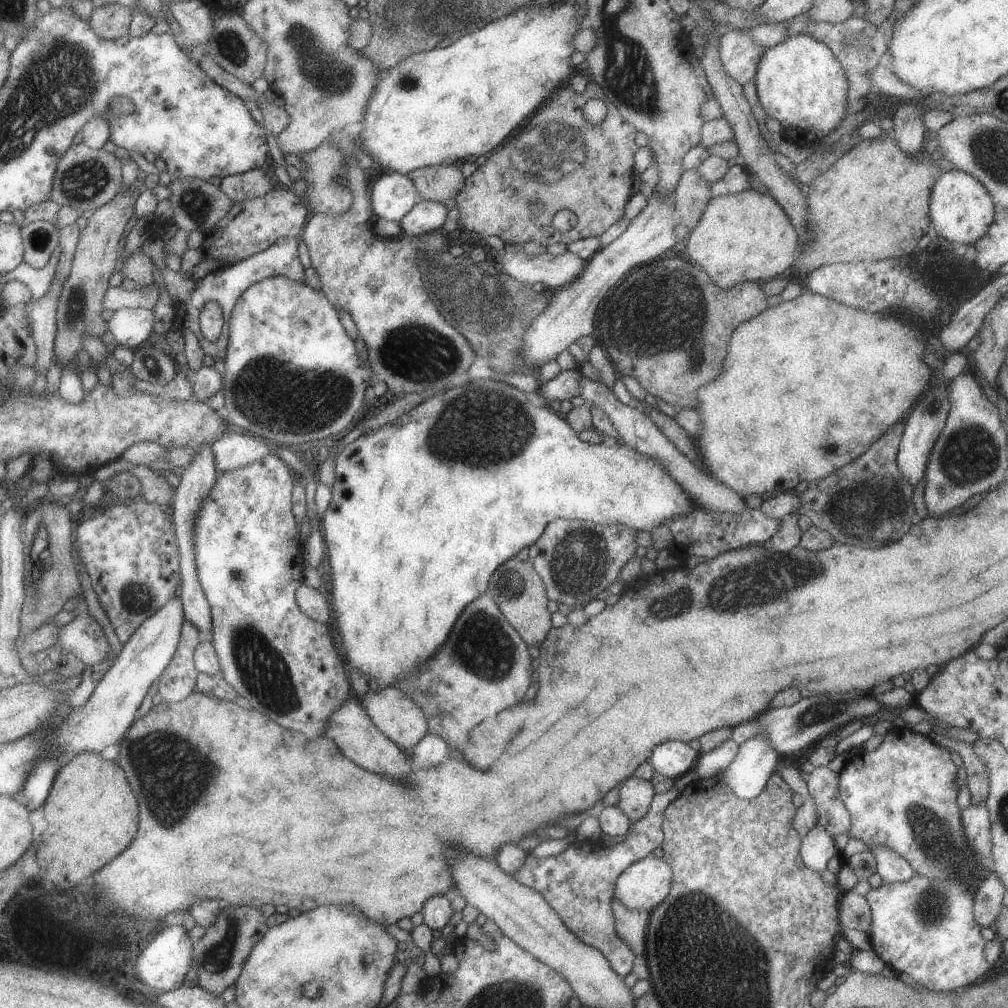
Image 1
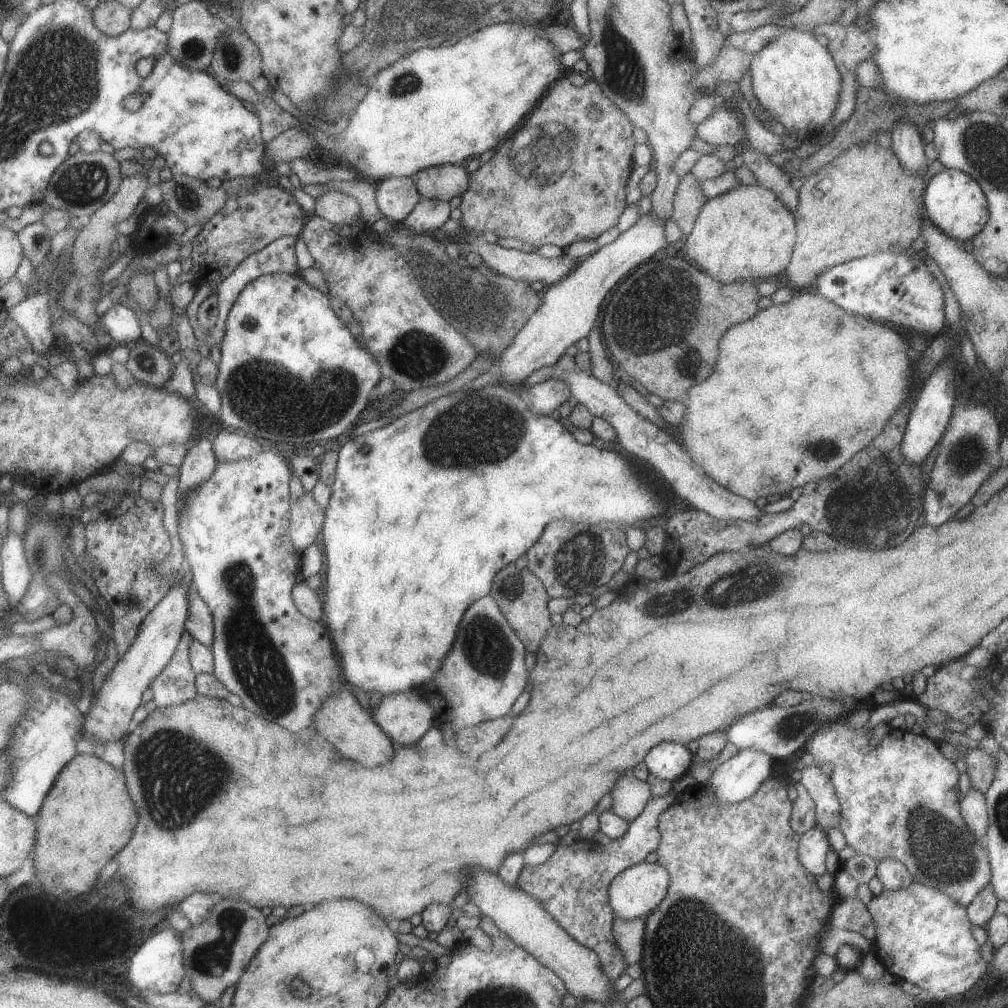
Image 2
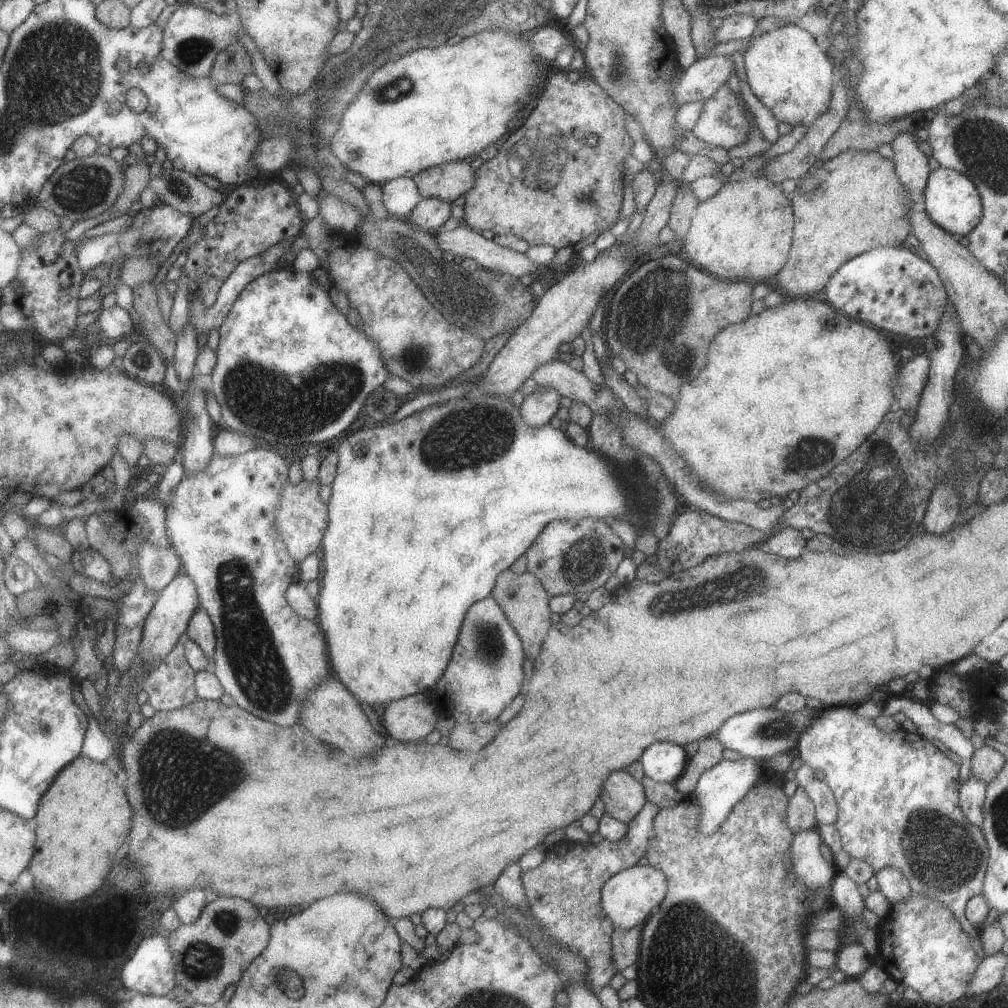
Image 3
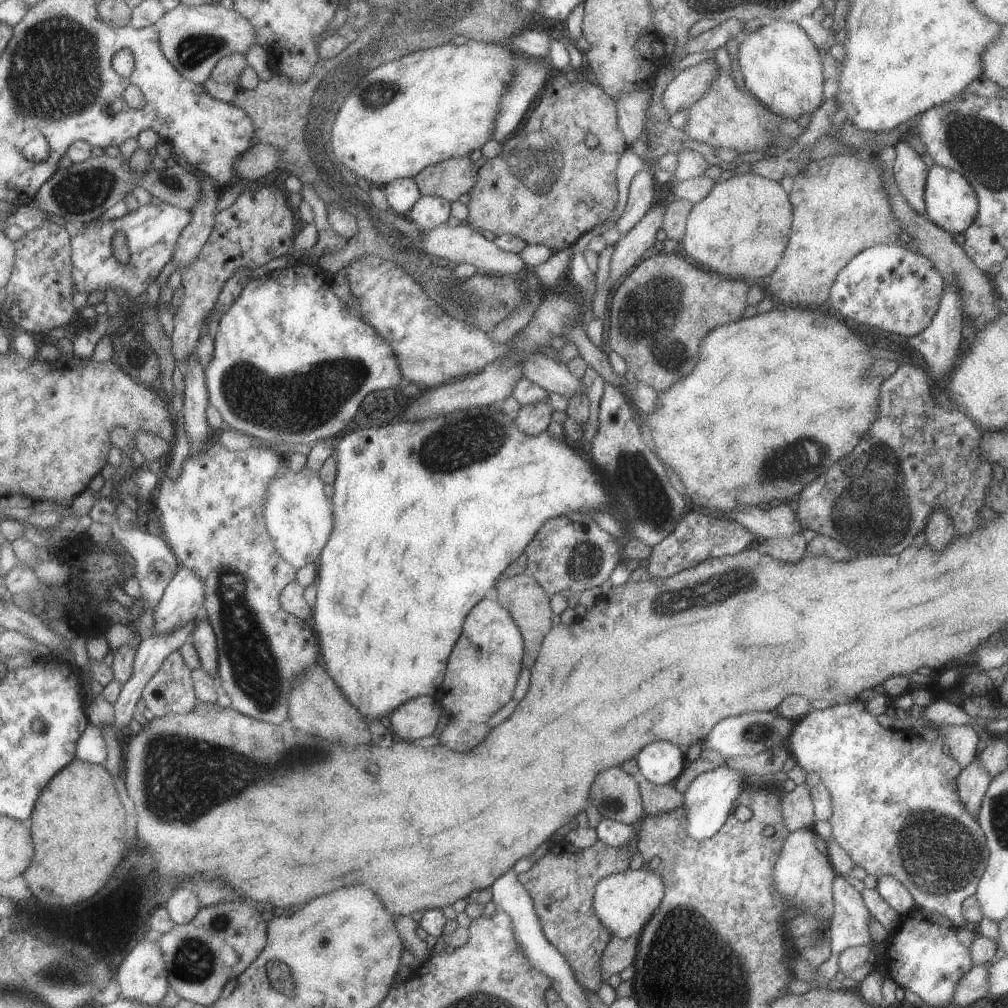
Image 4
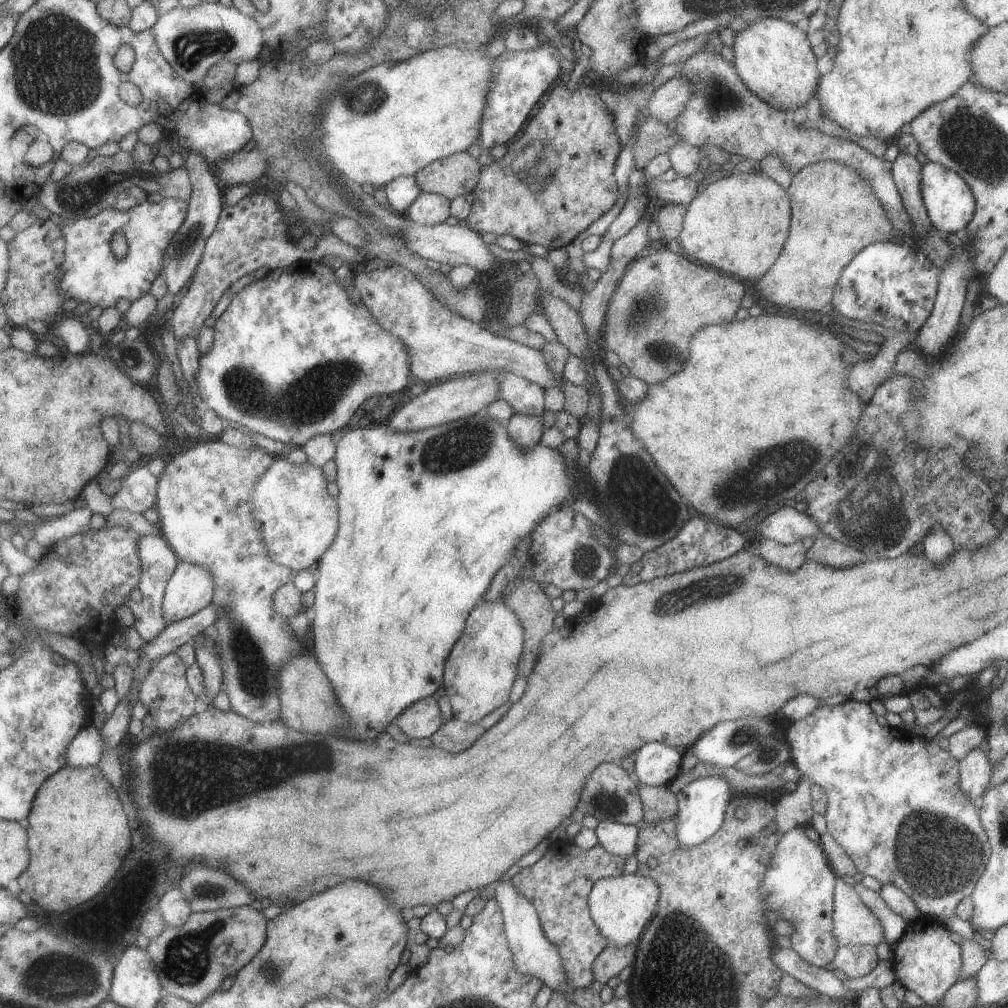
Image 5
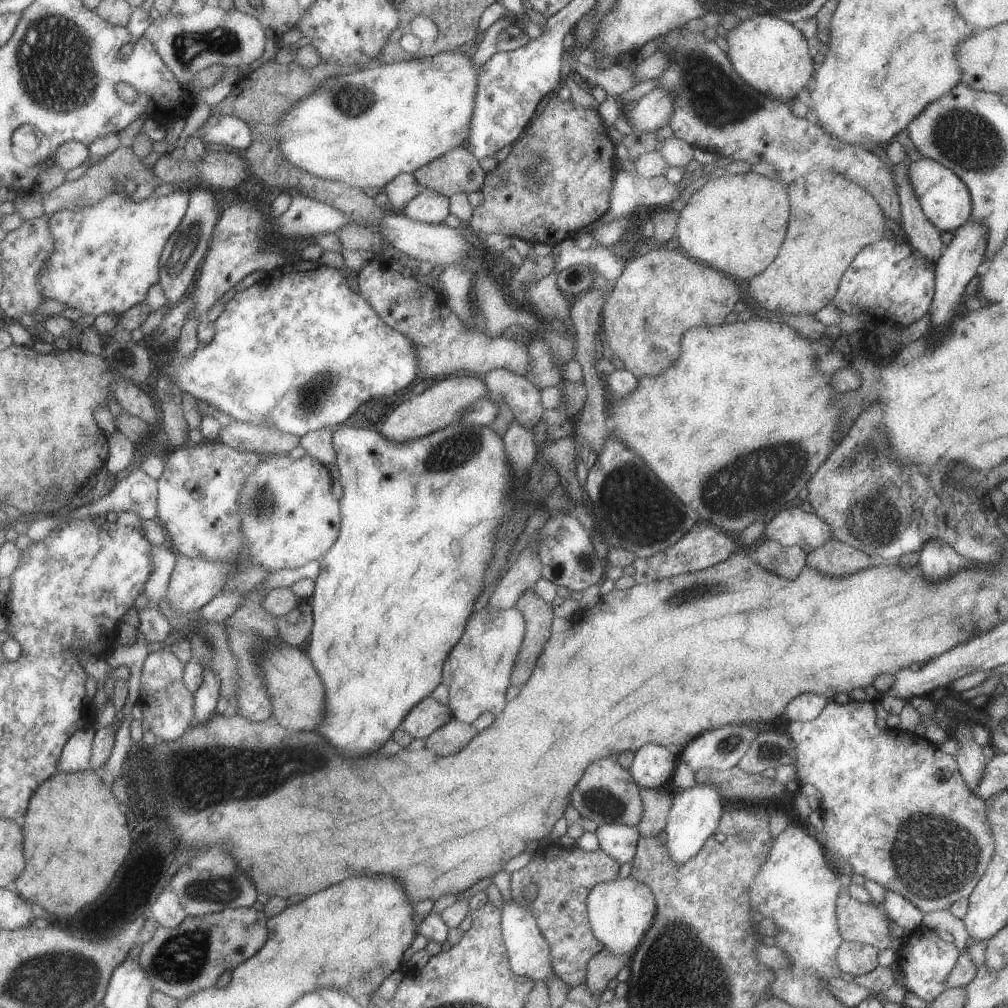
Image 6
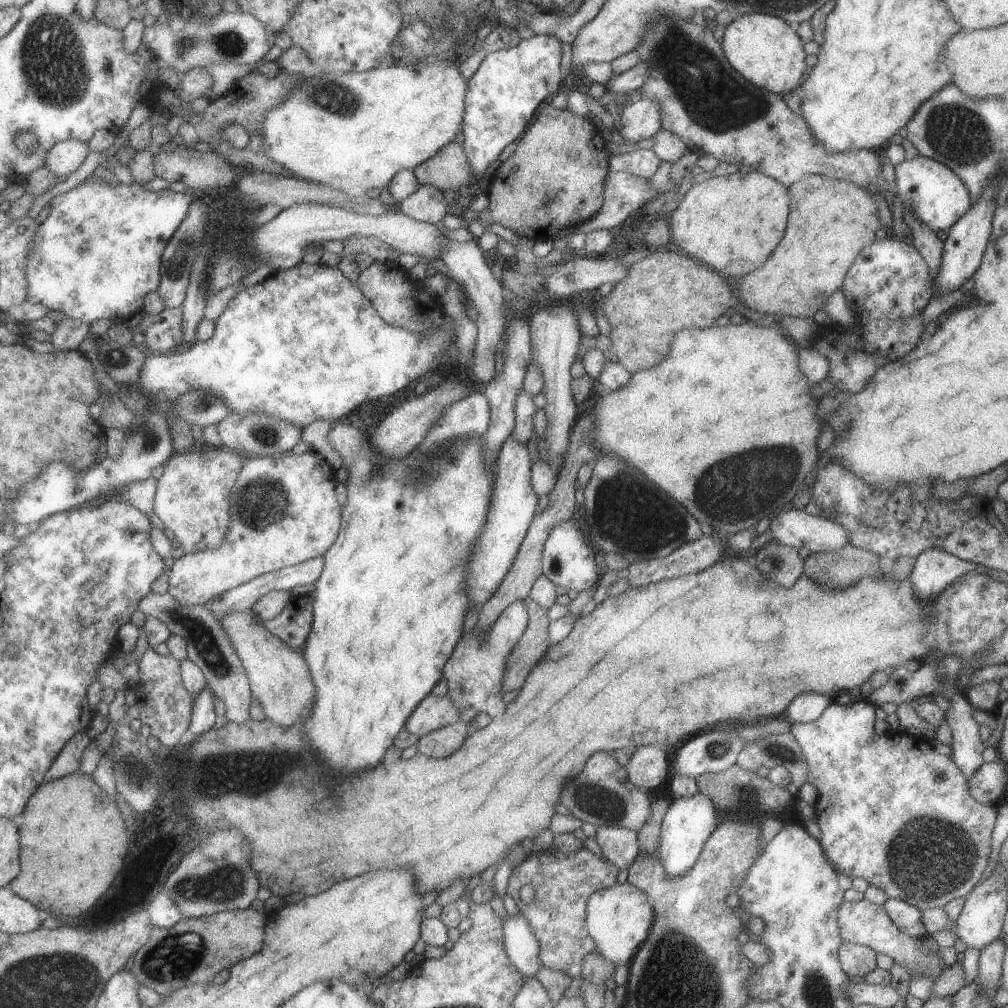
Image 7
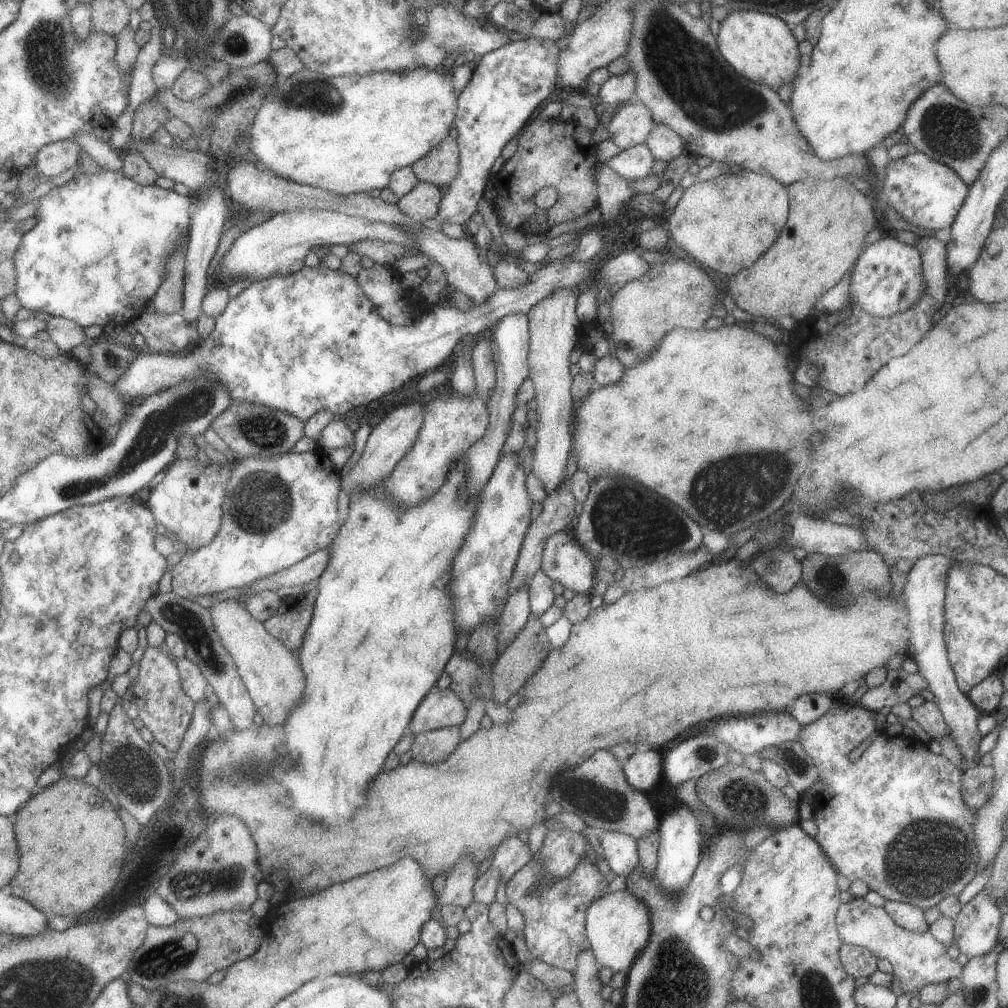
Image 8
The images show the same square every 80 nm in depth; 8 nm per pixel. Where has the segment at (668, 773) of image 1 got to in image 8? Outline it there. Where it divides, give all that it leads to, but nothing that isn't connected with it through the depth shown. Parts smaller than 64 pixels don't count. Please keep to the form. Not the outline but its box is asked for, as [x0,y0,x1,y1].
[621,749,662,792]

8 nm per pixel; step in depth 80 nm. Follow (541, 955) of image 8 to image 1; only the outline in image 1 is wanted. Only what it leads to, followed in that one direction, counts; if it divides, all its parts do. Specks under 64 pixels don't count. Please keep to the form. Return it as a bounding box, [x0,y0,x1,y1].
[511,786,678,978]

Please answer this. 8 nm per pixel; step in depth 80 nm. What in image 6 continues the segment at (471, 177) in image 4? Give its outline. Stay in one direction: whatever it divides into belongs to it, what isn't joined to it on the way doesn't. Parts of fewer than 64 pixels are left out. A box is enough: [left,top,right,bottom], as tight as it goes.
[412,146,484,198]

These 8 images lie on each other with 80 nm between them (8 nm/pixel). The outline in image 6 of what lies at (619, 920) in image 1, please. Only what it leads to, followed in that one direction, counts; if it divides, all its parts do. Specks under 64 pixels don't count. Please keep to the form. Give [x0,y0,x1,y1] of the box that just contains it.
[585,947,631,996]

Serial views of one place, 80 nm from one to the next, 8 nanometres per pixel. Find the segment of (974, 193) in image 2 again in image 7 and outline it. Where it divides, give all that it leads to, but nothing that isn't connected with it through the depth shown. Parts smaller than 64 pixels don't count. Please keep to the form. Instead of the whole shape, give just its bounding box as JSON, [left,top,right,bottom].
[893,155,972,230]

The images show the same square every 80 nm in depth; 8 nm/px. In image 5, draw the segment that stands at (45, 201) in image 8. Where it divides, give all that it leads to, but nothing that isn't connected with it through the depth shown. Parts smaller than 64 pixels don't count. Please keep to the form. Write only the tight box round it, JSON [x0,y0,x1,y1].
[57,198,187,310]

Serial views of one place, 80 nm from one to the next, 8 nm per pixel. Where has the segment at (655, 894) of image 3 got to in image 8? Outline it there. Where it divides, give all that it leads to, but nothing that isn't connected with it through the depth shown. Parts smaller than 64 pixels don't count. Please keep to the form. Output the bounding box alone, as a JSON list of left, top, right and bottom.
[584,889,650,972]

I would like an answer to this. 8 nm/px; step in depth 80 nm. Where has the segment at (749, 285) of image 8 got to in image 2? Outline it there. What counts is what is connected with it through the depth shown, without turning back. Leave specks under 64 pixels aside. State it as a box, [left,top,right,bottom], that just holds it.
[785,139,928,292]

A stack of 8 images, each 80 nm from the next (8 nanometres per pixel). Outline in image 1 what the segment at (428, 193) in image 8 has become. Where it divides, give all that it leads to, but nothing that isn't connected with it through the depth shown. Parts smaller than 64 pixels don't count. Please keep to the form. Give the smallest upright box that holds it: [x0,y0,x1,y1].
[398,199,447,237]

